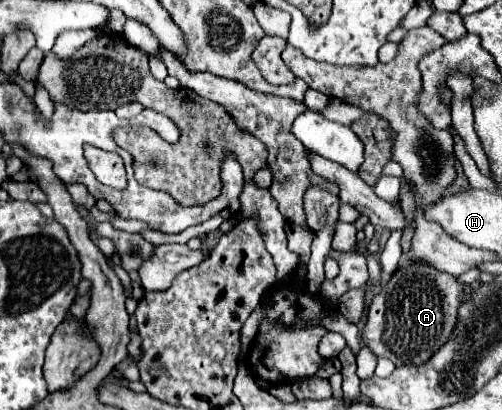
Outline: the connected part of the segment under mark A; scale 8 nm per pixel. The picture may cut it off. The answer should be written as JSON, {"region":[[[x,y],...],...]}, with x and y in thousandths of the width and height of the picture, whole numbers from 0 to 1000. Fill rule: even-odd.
{"region":[[[803,641],[759,715],[743,724],[719,827],[751,871],[771,871],[787,890],[843,885],[898,817],[922,710],[926,700],[902,671],[882,671],[847,641]]]}

